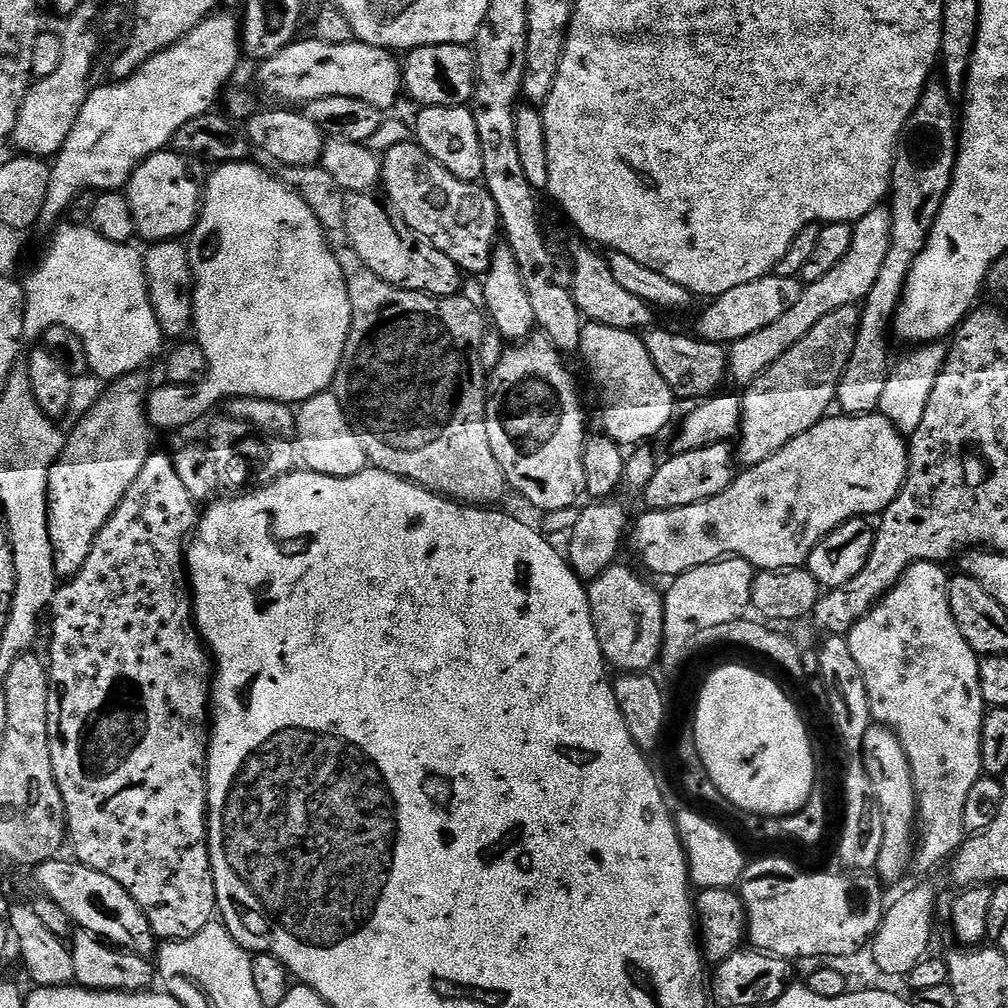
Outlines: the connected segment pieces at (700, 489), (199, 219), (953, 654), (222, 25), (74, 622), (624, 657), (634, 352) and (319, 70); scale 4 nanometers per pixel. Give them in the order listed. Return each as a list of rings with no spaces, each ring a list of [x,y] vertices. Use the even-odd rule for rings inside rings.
[[[731,443],[702,446],[702,450],[690,450],[669,455],[669,460],[659,465],[650,478],[650,482],[642,490],[642,496],[649,509],[674,510],[682,506],[690,506],[694,502],[702,502],[722,494],[732,484],[734,471],[734,448]]]
[[[253,162],[238,164],[221,164],[216,172],[202,188],[202,203],[200,215],[196,217],[196,225],[192,227],[186,240],[188,261],[192,267],[192,323],[194,325],[194,340],[205,352],[207,364],[206,378],[200,380],[198,386],[165,386],[147,397],[147,421],[153,429],[165,428],[172,432],[175,428],[184,428],[195,420],[200,420],[215,404],[223,405],[236,397],[250,399],[272,399],[291,406],[299,406],[304,401],[314,398],[319,392],[329,391],[333,387],[340,359],[344,357],[344,348],[348,345],[348,332],[352,328],[352,307],[348,297],[348,287],[344,281],[342,266],[336,261],[332,245],[328,243],[318,218],[314,218],[314,210],[306,206],[306,202],[285,186],[275,175],[272,176],[264,168],[259,168]]]
[[[923,560],[917,564],[911,564],[902,574],[899,584],[895,584],[885,596],[878,601],[872,609],[865,614],[849,630],[846,637],[848,641],[848,649],[850,654],[854,654],[854,662],[856,663],[856,672],[864,678],[863,695],[868,695],[868,708],[872,711],[872,716],[877,725],[889,728],[894,735],[900,740],[900,744],[904,747],[906,758],[910,762],[910,770],[912,771],[912,781],[914,782],[914,790],[916,791],[916,811],[918,813],[918,843],[915,845],[914,852],[918,857],[918,864],[924,868],[936,868],[940,863],[951,861],[956,851],[960,849],[961,844],[966,839],[964,831],[964,823],[962,818],[966,814],[966,797],[970,795],[970,786],[974,786],[974,782],[978,782],[978,778],[984,772],[982,766],[982,722],[986,705],[982,698],[982,686],[980,685],[980,662],[981,657],[976,655],[976,651],[966,642],[966,638],[962,638],[962,630],[958,630],[958,622],[954,622],[954,614],[950,610],[950,602],[948,601],[948,582],[949,573],[944,573],[945,569],[938,564],[931,564],[928,560]]]
[[[213,14],[208,19],[197,26],[194,30],[190,30],[184,37],[182,37],[177,44],[172,44],[166,50],[162,50],[157,56],[149,58],[137,72],[133,72],[125,80],[119,82],[112,82],[109,88],[100,88],[100,86],[93,87],[92,91],[88,93],[86,102],[82,106],[82,110],[78,114],[78,118],[74,122],[74,130],[70,130],[70,138],[66,138],[66,142],[62,146],[62,150],[57,152],[54,157],[54,163],[51,165],[52,177],[50,178],[50,190],[46,194],[46,206],[40,215],[40,224],[55,225],[67,213],[68,208],[76,197],[83,194],[83,192],[91,192],[95,190],[97,193],[114,192],[123,189],[128,183],[128,179],[132,176],[132,172],[138,165],[146,159],[147,156],[152,156],[156,152],[165,151],[175,141],[178,130],[182,130],[182,126],[186,126],[186,122],[190,122],[199,116],[207,116],[213,111],[212,108],[216,104],[216,99],[221,96],[225,91],[224,83],[231,78],[236,72],[236,67],[239,66],[240,60],[242,61],[242,45],[240,42],[240,29],[241,25],[232,16],[220,16],[221,14]]]
[[[158,450],[153,451],[151,455],[146,458],[146,464],[142,466],[142,472],[138,474],[138,478],[134,478],[134,486],[130,486],[130,490],[126,490],[126,498],[122,498],[122,502],[118,502],[118,510],[114,510],[110,522],[106,522],[106,526],[102,526],[98,538],[94,538],[94,546],[86,558],[86,566],[82,566],[82,570],[78,575],[65,579],[63,583],[57,587],[55,595],[50,601],[50,615],[52,614],[52,664],[50,660],[50,680],[54,685],[55,691],[56,688],[60,691],[60,709],[58,709],[57,712],[55,709],[54,727],[49,731],[48,745],[50,746],[50,762],[54,770],[56,785],[64,799],[66,836],[70,841],[70,848],[72,844],[73,853],[71,852],[71,855],[75,857],[79,863],[90,866],[102,874],[106,874],[106,878],[114,878],[114,882],[118,882],[118,886],[122,886],[127,890],[130,894],[130,898],[134,898],[134,902],[138,902],[138,906],[146,914],[146,918],[152,927],[152,932],[156,936],[157,941],[160,942],[194,938],[194,934],[198,934],[206,925],[213,923],[214,917],[218,912],[216,907],[216,883],[214,882],[212,863],[210,862],[210,854],[208,853],[208,778],[206,775],[208,742],[210,739],[210,701],[212,699],[214,661],[204,641],[201,640],[199,632],[196,631],[192,602],[188,589],[190,581],[186,575],[186,541],[193,535],[197,519],[197,501],[193,500],[192,496],[186,492],[186,487],[182,486],[182,481],[178,478],[178,473],[175,469],[173,457],[169,455],[169,453],[158,452]]]
[[[623,562],[611,564],[587,585],[590,614],[605,661],[620,674],[648,674],[657,667],[663,646],[664,597]]]
[[[591,322],[585,323],[580,329],[579,355],[584,356],[596,384],[600,387],[600,396],[604,399],[604,432],[605,437],[616,445],[644,446],[658,435],[672,420],[672,387],[658,374],[650,354],[646,354],[643,339],[635,332],[623,332],[610,326],[602,326]]]
[[[297,38],[288,44],[278,54],[274,54],[269,60],[259,61],[260,88],[268,96],[273,96],[273,101],[283,102],[288,106],[303,106],[318,98],[330,98],[341,96],[342,98],[358,98],[362,102],[370,102],[370,106],[381,110],[387,110],[399,96],[402,96],[404,87],[404,73],[401,61],[395,60],[393,53],[387,48],[379,48],[373,44],[362,44],[353,38],[349,44],[342,46],[330,46],[330,42],[322,42],[315,38]]]

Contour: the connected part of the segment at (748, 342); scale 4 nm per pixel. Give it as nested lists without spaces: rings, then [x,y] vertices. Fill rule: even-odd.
[[[881,206],[870,210],[860,220],[855,221],[850,238],[850,250],[846,250],[846,258],[830,270],[830,274],[818,278],[818,282],[807,285],[801,291],[798,302],[778,318],[778,322],[770,322],[757,332],[741,335],[731,341],[728,353],[728,376],[736,379],[740,386],[747,386],[757,380],[794,342],[806,338],[811,328],[817,322],[822,322],[826,314],[834,314],[834,310],[842,310],[842,306],[851,304],[863,305],[864,299],[870,294],[874,282],[878,279],[878,273],[882,271],[882,265],[886,253],[890,250],[890,226],[892,225],[892,209]],[[732,347],[732,348],[731,348]]]

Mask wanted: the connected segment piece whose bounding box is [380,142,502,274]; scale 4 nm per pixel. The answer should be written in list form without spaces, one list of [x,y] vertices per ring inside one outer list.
[[[415,142],[391,145],[383,153],[380,166],[383,195],[421,241],[433,244],[446,258],[460,267],[461,273],[487,272],[492,250],[501,235],[498,206],[483,183],[454,178]]]

